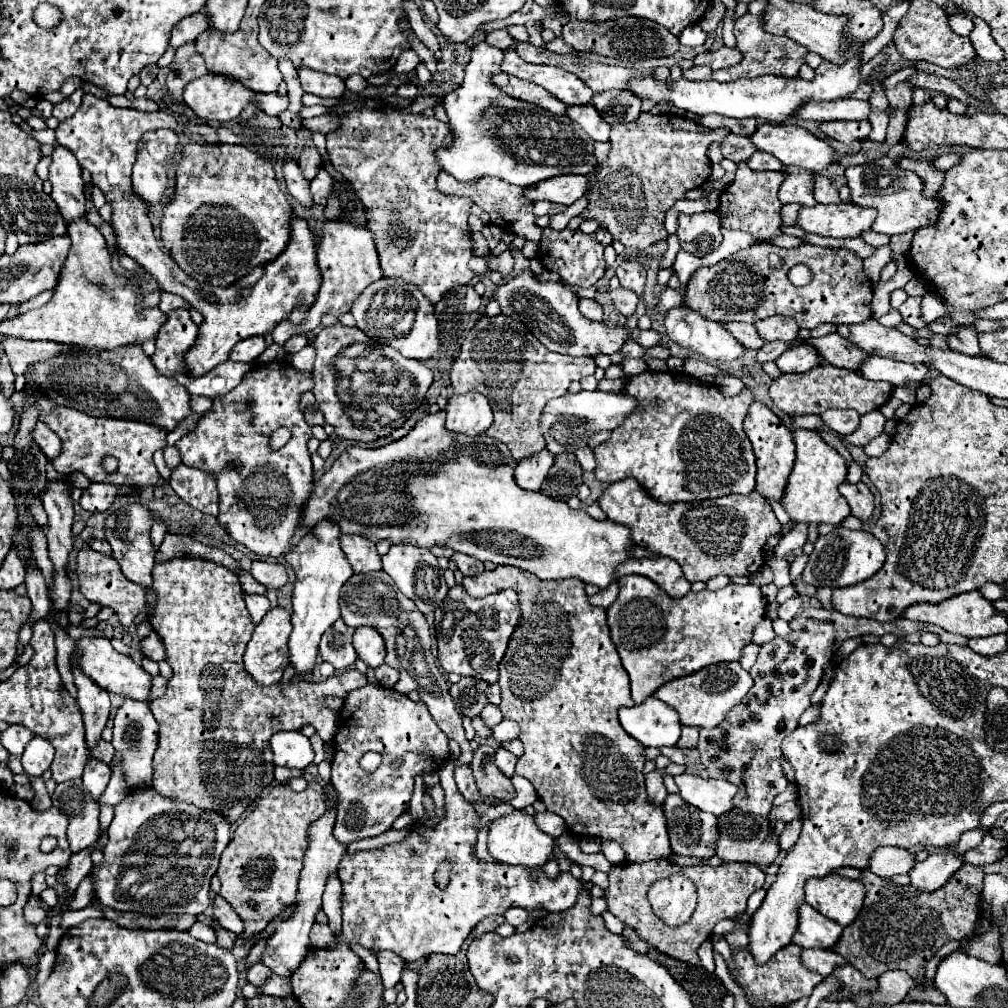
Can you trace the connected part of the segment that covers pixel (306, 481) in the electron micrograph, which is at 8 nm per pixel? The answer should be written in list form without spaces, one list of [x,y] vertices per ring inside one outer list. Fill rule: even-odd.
[[[281,360],[269,362],[245,374],[243,382],[227,396],[213,400],[213,410],[207,412],[197,428],[183,436],[175,446],[181,452],[183,464],[209,472],[217,480],[219,492],[219,524],[241,544],[245,544],[251,552],[261,556],[281,556],[285,554],[291,544],[291,536],[301,518],[301,504],[309,498],[313,488],[313,468],[311,468],[311,454],[307,450],[307,440],[313,436],[311,426],[305,422],[299,410],[299,398],[303,392],[313,388],[313,372],[299,372],[291,364],[283,364]],[[247,402],[253,406],[247,408]],[[285,426],[291,430],[291,440],[277,452],[269,450],[269,436],[275,428]],[[229,462],[243,462],[243,470],[235,472],[229,468]]]

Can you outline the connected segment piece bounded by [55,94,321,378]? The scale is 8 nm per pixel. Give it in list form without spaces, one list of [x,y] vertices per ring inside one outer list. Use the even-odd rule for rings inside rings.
[[[85,94],[81,108],[69,118],[59,122],[55,134],[57,142],[67,146],[79,160],[81,168],[91,172],[93,186],[101,188],[107,202],[111,204],[113,216],[111,226],[117,238],[117,246],[121,252],[131,256],[137,264],[141,264],[159,284],[161,290],[177,294],[185,298],[195,310],[203,314],[203,324],[199,326],[199,334],[195,344],[185,352],[185,368],[191,378],[199,378],[213,370],[217,364],[225,362],[229,350],[251,336],[265,336],[279,322],[287,320],[289,314],[305,304],[311,306],[321,288],[321,272],[315,260],[315,238],[305,220],[293,218],[293,238],[285,252],[269,262],[263,270],[263,276],[249,288],[215,288],[209,282],[197,282],[189,278],[169,254],[161,252],[157,240],[153,236],[151,220],[147,216],[147,206],[143,198],[133,190],[131,168],[135,164],[137,142],[147,130],[165,128],[175,130],[177,118],[171,112],[139,112],[129,108],[115,108],[107,100],[97,98],[93,94]]]

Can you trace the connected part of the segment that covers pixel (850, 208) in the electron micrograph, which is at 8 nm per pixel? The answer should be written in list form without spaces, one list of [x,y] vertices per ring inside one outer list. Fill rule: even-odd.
[[[817,204],[817,206],[801,206],[799,216],[797,216],[797,226],[803,228],[807,234],[819,234],[819,236],[829,236],[829,238],[855,238],[861,236],[865,230],[871,228],[877,212],[873,208],[857,208],[855,204]]]

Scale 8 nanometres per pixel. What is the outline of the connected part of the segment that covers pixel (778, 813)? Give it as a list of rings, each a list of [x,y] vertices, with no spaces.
[[[785,802],[781,806],[773,806],[769,812],[769,820],[775,822],[789,822],[795,818],[801,818],[801,808],[797,802]]]

